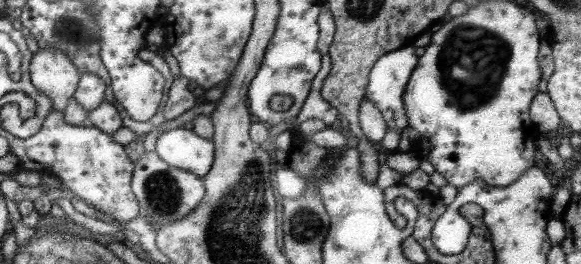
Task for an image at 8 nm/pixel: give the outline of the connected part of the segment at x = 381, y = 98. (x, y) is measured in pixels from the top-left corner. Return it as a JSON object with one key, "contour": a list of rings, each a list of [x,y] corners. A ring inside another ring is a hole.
{"contour":[[[406,46],[378,58],[377,63],[369,72],[369,83],[365,87],[365,100],[376,105],[388,128],[398,129],[399,132],[402,128],[406,128],[406,123],[408,123],[408,118],[405,117],[404,94],[410,73],[417,67],[418,57],[414,52],[412,46]]]}

